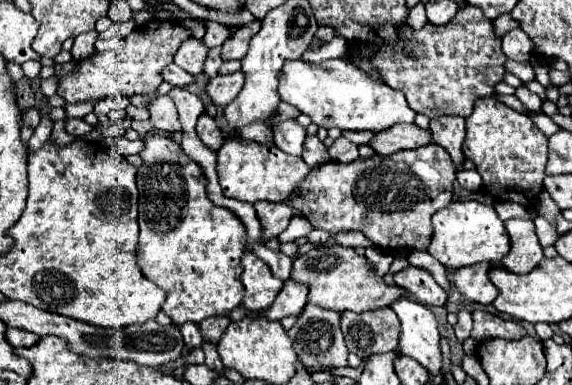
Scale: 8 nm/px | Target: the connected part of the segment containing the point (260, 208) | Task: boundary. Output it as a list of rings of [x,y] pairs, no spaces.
[[[296,191],[290,193],[290,197],[288,197],[286,201],[280,201],[280,203],[272,203],[272,201],[254,203],[256,215],[258,215],[258,219],[262,221],[262,225],[266,227],[266,233],[264,233],[266,239],[278,237],[278,235],[288,227],[288,221],[292,219],[292,215],[294,215],[294,211],[296,211],[296,209],[290,205],[290,203],[292,203],[292,197],[296,197]]]

